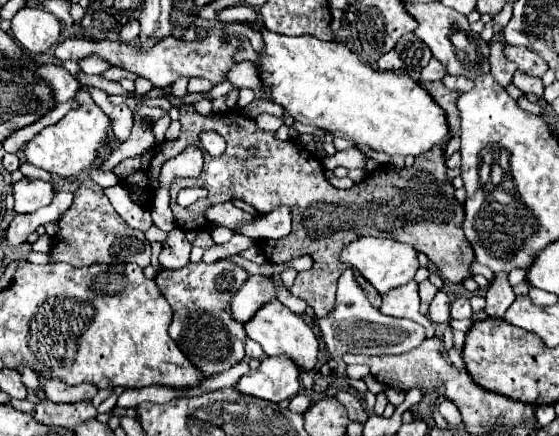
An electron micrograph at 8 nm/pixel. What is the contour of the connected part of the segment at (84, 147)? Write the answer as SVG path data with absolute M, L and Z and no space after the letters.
M81 87L73 101L77 103L75 109L71 109L59 123L45 127L41 133L37 133L25 147L25 159L29 163L59 177L79 175L81 171L95 167L101 149L105 149L107 145L107 133L113 123L111 117L105 115L103 109L91 99L87 87Z

